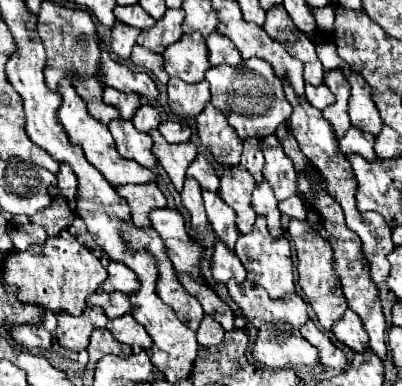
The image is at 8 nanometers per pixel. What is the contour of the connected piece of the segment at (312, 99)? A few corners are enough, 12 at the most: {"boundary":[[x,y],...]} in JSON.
{"boundary":[[305,85],[305,95],[319,111],[335,103],[327,85]]}

